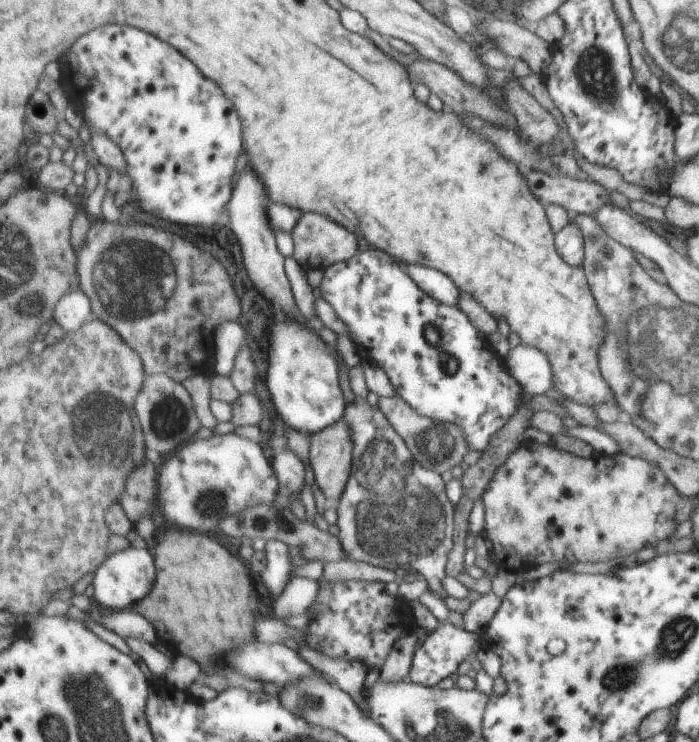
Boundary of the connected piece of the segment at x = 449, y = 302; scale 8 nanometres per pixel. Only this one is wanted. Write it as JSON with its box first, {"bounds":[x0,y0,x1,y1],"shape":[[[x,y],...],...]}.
{"bounds":[403,264,459,306],"shape":[[[403,264],[411,280],[427,296],[434,297],[439,304],[445,306],[457,306],[459,298],[458,287],[450,277],[431,267],[421,266],[420,264]]]}

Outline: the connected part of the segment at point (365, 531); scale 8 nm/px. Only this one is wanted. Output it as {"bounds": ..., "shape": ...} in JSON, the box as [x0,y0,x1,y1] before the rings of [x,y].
{"bounds":[336,396,457,599],"shape":[[[354,396],[353,402],[346,404],[345,408],[347,410],[343,418],[349,424],[353,448],[350,476],[337,508],[336,525],[339,528],[339,540],[347,552],[347,559],[366,561],[375,567],[393,567],[402,575],[421,574],[427,582],[428,590],[440,599],[445,598],[441,580],[447,578],[447,559],[454,548],[454,514],[457,506],[457,503],[451,504],[451,500],[447,500],[447,480],[443,480],[443,474],[427,470],[417,461],[401,464],[401,460],[395,458],[393,446],[385,438],[377,438],[377,436],[395,436],[396,432],[386,416],[383,416],[378,408],[371,408],[366,399]]]}

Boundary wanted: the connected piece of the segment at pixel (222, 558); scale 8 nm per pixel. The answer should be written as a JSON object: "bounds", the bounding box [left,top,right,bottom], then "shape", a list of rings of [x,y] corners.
{"bounds":[131,527,255,674],"shape":[[[175,527],[174,530],[171,528],[165,531],[159,540],[153,547],[155,560],[157,560],[157,572],[159,572],[155,586],[149,592],[149,596],[135,603],[135,608],[131,611],[147,618],[153,624],[158,640],[163,640],[167,648],[175,648],[178,656],[190,656],[195,661],[199,660],[206,674],[215,672],[224,667],[222,659],[239,646],[229,636],[235,636],[235,634],[253,636],[255,640],[255,614],[249,604],[251,594],[253,594],[249,568],[237,556],[233,556],[227,548],[215,542],[215,538],[201,532],[193,530],[187,532],[185,528]]]}

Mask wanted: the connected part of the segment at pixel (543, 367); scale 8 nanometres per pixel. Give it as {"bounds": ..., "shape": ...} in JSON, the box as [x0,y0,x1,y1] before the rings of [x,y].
{"bounds":[506,343,553,396],"shape":[[[519,343],[509,349],[506,356],[507,372],[514,377],[519,388],[523,388],[523,392],[532,396],[543,395],[553,386],[551,366],[545,354],[539,352],[537,348],[529,348]]]}

